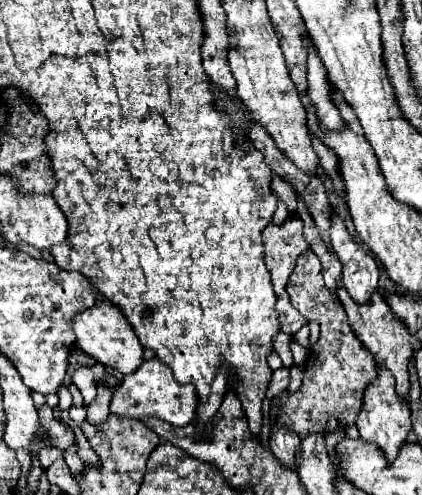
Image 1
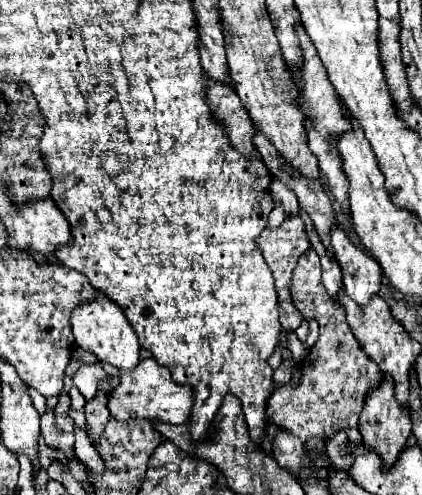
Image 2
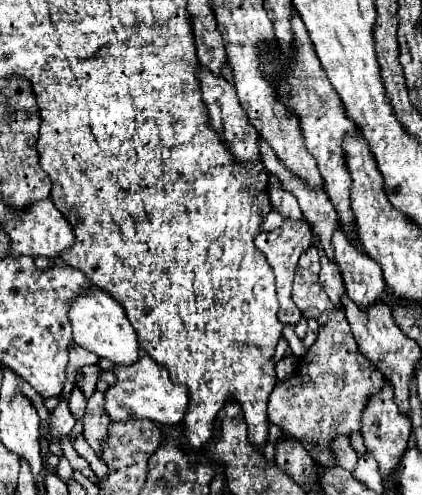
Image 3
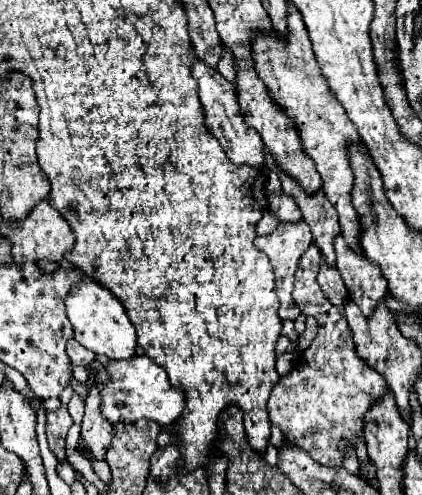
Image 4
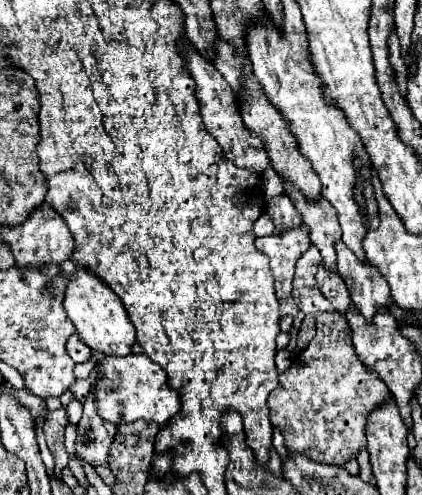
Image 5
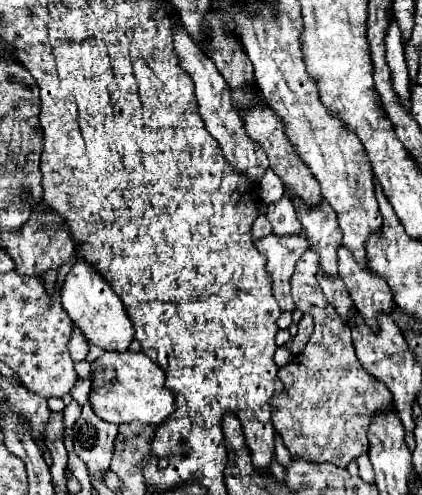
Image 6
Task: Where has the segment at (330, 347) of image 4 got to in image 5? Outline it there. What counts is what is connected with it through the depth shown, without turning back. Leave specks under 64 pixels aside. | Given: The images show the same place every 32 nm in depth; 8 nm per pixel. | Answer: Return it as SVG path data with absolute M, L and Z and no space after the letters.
M310 246L296 264L292 298L304 314L312 314L316 320L316 336L306 350L292 360L292 366L280 374L280 388L268 398L268 408L272 424L282 432L288 452L302 454L314 462L344 466L366 448L368 416L390 398L390 392L378 376L372 376L372 372L360 364L346 318L324 300L318 288L318 266L320 252Z

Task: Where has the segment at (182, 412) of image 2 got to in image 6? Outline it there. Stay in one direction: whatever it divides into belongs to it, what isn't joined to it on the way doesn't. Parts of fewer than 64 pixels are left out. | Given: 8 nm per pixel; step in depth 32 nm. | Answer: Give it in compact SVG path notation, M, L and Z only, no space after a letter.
M104 352L100 358L92 362L92 388L88 394L88 402L92 410L102 420L112 424L160 424L170 412L174 412L172 394L164 388L164 372L158 364L154 364L142 352Z

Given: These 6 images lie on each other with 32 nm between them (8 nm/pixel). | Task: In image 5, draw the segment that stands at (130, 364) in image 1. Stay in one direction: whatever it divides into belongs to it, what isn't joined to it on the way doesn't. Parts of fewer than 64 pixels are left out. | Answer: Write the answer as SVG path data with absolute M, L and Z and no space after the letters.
M76 266L76 270L72 272L72 278L64 294L64 308L68 318L76 326L80 340L90 348L100 350L104 354L116 354L116 356L126 356L132 352L130 348L136 340L134 338L136 332L120 298L112 292L112 288L106 282L102 282L96 274L88 272L88 268Z

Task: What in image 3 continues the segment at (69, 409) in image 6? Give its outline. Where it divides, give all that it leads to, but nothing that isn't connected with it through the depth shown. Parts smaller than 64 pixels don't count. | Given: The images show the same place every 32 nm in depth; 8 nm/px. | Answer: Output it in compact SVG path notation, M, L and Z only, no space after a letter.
M74 388L68 406L70 406L72 416L74 416L76 420L82 420L82 414L84 414L84 408L86 408L86 398L84 398L84 394L82 394L78 388Z

